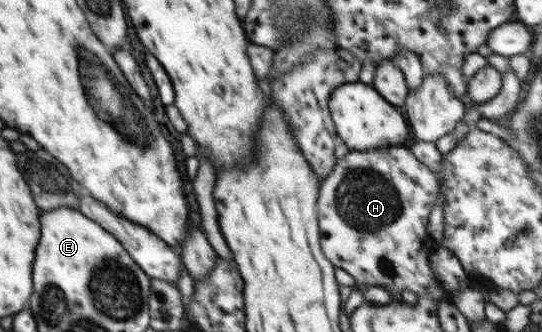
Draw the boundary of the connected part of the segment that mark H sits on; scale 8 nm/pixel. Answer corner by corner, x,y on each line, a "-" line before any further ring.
406,145
381,147
370,149
369,151
350,151
345,155
345,157
343,157
343,159
338,160
338,162
332,167
332,170
326,175
326,178
320,183
317,215
318,226
320,227
321,232
320,244
325,257
335,267
341,267
341,269
347,271
347,273
355,279
357,286
376,286
384,288
385,290
392,292
395,297
397,297
399,293
408,289
411,292
416,293
418,297
423,296
423,293
427,293
427,296
431,296
433,300
439,300
439,282
436,280
433,268
429,266
427,247
425,247
428,233
428,219
430,211
436,202
439,190
440,184
438,179
435,177
435,174
425,164
422,164
413,155
413,152
406,147

